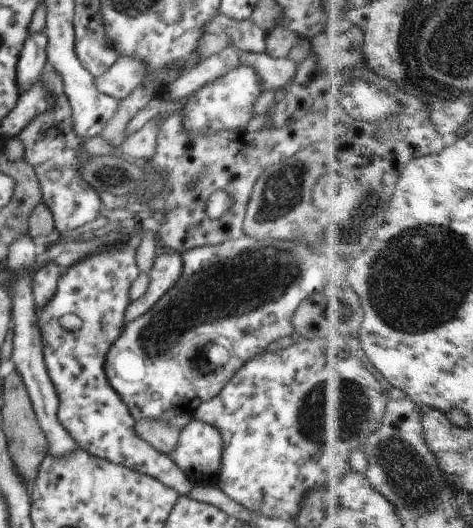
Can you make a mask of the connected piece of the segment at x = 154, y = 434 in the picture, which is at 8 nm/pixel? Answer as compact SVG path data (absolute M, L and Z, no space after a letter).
M190 413L177 415L171 422L141 419L136 422L134 429L136 435L150 444L158 453L171 456L178 445L182 428L192 419L193 415Z

